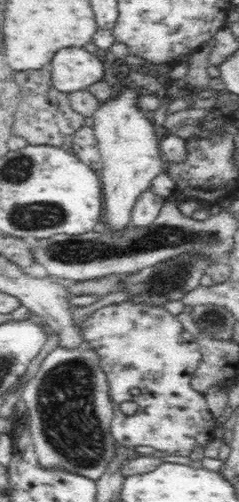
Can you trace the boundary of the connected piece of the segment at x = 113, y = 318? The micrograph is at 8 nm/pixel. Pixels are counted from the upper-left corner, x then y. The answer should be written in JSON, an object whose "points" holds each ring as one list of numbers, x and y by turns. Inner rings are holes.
{"points":[[129,301,103,306,83,322,82,335,85,342,99,353,99,361,108,380,114,408,111,433,117,445,129,448,151,446,167,455,189,457,196,446,205,448,206,443,219,434,218,421,209,410,205,395,190,385,191,377,199,368,202,358,198,338,184,330,176,316,164,307,133,304],[127,400,138,404,138,411,133,415,125,415,119,410,119,405]]}

